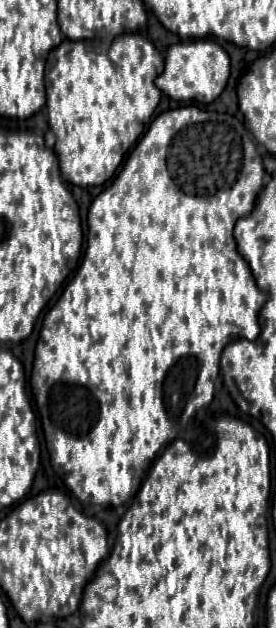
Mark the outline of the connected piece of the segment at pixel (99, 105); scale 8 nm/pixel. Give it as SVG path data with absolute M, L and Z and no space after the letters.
M121 34L119 38L115 38L111 44L103 44L103 42L71 42L71 40L63 40L61 46L57 46L55 50L49 52L47 62L45 62L45 86L47 86L47 116L49 116L49 128L53 130L57 142L55 142L55 154L59 158L61 164L61 174L69 184L87 188L87 186L101 186L107 180L111 180L119 168L119 164L125 160L127 152L137 144L137 140L141 138L141 134L145 132L145 128L149 126L153 112L159 104L161 92L155 86L157 76L161 76L161 68L163 68L163 58L161 54L155 50L155 46L141 34Z

